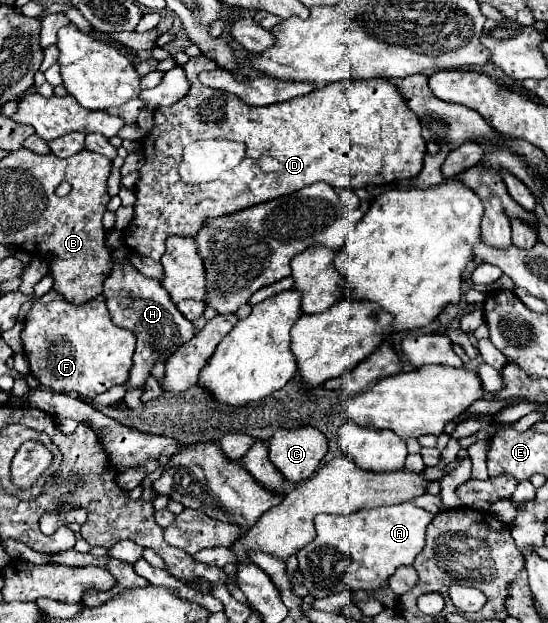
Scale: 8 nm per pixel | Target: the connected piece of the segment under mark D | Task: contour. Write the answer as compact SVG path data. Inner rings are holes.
M193 56L185 66L187 80L191 82L189 94L169 108L157 108L153 112L155 126L151 128L151 138L143 140L143 150L161 150L163 158L147 158L143 164L141 178L135 184L135 216L127 230L123 230L125 246L141 256L149 256L155 262L161 262L165 252L165 240L169 236L195 236L209 218L217 218L223 214L233 214L261 202L275 200L279 196L287 196L295 190L301 190L313 182L327 182L333 188L365 188L365 186L383 186L397 180L411 180L423 168L425 156L425 140L421 136L421 124L415 112L411 112L401 98L399 90L387 80L373 78L363 82L333 82L327 84L307 96L299 96L289 102L271 104L271 106L249 106L239 98L211 90L199 84L197 76L201 72L201 60L205 56ZM203 138L223 138L243 142L247 146L245 160L231 170L231 174L223 174L221 178L207 184L185 184L179 178L179 164L182 162L183 150L187 144Z

